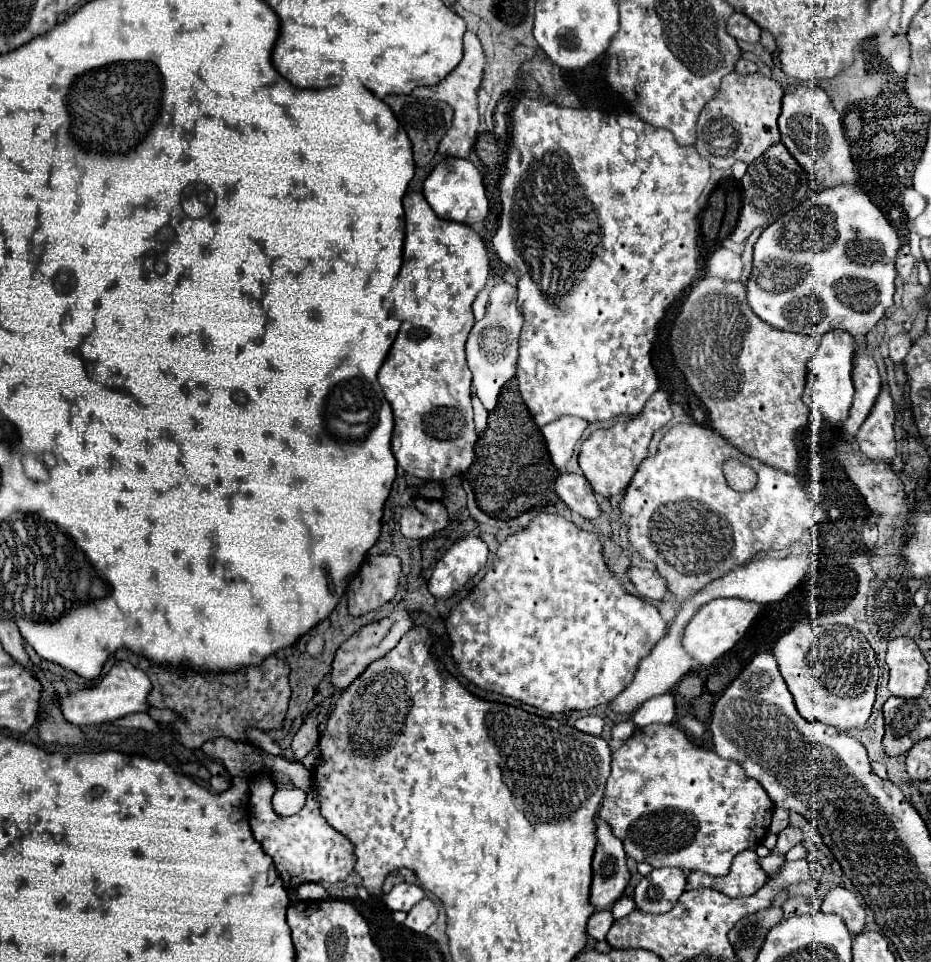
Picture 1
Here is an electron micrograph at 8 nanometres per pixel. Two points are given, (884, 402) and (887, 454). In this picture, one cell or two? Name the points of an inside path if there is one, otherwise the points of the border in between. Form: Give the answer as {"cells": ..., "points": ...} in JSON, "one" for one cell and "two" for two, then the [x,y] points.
{"cells":"one","points":[[881,416],[888,435],[882,447]]}

